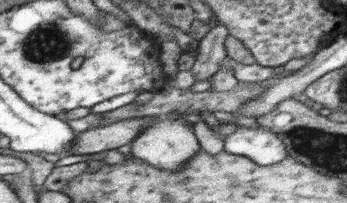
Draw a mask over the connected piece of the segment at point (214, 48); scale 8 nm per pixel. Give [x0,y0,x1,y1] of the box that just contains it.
[190,22,228,82]

